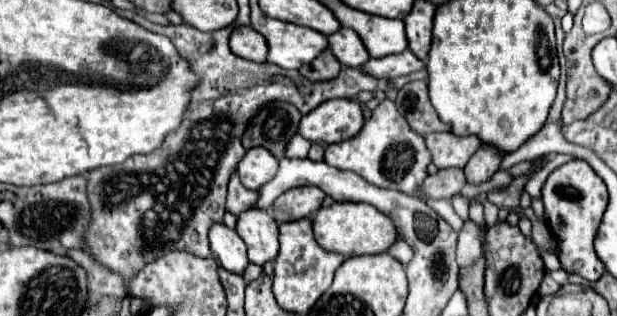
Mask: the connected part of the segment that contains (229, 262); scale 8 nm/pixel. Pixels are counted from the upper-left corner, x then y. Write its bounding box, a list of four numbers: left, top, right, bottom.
[208,224,248,274]

